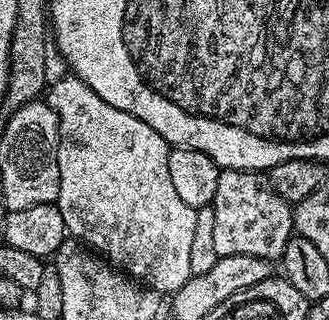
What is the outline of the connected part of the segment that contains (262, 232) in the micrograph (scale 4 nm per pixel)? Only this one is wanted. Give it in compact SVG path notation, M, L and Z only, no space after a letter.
M224 169L217 179L217 195L211 200L213 207L213 240L219 257L253 255L275 263L282 258L285 243L293 236L295 218L292 206L277 191L262 172L254 169Z

